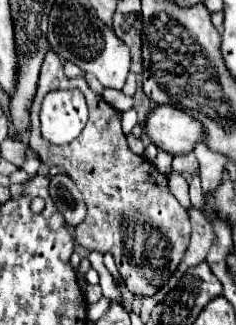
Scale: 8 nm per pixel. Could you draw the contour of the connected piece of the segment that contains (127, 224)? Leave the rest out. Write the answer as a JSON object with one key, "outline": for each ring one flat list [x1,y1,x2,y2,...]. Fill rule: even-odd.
{"outline":[[50,48,40,70,30,120,30,148,46,166,60,166,74,180,88,204,86,220,74,228,76,242,86,250,110,252,124,284,134,296,154,296,180,266,192,234,188,212,168,190,168,174,156,170,154,164,128,148,120,126,120,112,106,104,102,96,94,94,82,76,66,78,58,54],[56,88,78,88,90,106,90,116,80,136,62,146,54,146,42,138,38,120,44,96]]}

